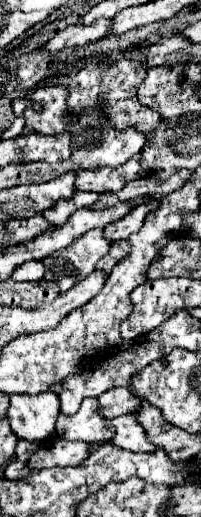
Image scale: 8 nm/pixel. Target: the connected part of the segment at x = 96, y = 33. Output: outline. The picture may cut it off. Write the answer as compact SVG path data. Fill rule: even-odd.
M104 18L96 20L90 26L82 26L82 24L68 26L66 30L58 32L50 42L46 42L42 46L42 50L46 50L46 52L60 52L60 50L66 50L66 48L86 46L90 42L96 42L98 38L104 38L110 26L112 26L112 22L104 20Z

